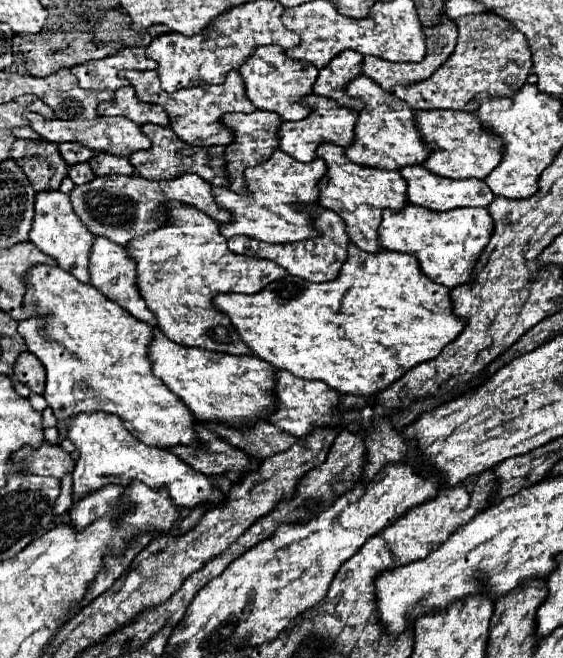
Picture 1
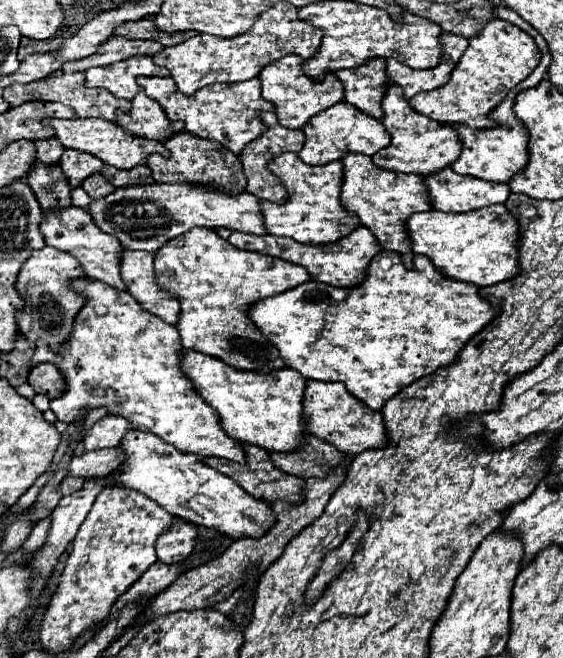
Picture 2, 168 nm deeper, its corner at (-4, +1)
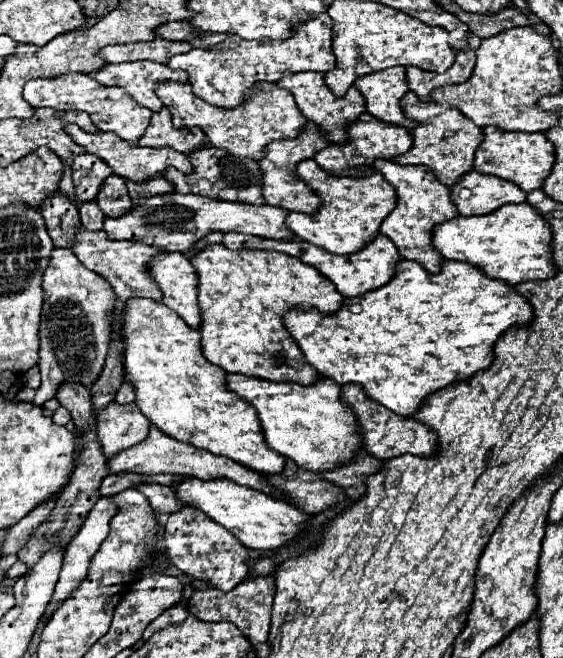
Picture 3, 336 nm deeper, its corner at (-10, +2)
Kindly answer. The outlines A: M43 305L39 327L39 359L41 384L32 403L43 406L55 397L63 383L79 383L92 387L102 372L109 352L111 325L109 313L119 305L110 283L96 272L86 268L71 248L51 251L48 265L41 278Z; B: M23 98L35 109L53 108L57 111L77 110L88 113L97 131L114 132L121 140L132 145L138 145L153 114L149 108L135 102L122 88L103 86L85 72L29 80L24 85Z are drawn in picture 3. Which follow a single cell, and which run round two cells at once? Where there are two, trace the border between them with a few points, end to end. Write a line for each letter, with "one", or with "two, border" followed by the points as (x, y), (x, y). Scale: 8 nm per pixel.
A: one
B: one

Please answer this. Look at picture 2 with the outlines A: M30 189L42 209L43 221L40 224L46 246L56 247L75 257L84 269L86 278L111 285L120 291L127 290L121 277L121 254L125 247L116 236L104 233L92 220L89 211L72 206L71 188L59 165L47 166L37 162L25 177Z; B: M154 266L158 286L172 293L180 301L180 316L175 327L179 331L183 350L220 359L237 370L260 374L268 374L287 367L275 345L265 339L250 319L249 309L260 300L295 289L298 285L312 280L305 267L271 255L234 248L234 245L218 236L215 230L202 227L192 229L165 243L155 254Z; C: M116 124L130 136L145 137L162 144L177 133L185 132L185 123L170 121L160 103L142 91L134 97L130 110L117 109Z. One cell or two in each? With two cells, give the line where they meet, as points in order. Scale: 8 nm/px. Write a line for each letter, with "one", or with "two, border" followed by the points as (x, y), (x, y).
A: two, border (71, 206), (53, 209), (44, 215)
B: one
C: one

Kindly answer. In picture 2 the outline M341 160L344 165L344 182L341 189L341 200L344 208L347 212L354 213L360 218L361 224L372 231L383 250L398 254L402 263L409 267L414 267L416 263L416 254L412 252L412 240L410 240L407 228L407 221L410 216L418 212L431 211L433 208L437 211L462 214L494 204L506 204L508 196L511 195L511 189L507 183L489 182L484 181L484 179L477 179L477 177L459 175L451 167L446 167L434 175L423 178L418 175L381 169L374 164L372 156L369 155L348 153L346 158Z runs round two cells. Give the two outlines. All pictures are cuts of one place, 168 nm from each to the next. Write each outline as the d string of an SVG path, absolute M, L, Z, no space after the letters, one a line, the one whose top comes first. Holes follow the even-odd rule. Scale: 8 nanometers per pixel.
M348 153L346 158L341 160L344 165L344 182L341 189L344 208L360 218L361 224L372 231L383 250L398 254L402 263L414 267L416 254L412 252L407 221L413 214L433 209L423 177L381 169L369 155Z
M446 167L434 175L423 178L423 180L433 208L437 211L462 214L494 204L506 204L508 196L511 195L511 189L507 183L495 183L477 179L477 177L459 175L451 167Z

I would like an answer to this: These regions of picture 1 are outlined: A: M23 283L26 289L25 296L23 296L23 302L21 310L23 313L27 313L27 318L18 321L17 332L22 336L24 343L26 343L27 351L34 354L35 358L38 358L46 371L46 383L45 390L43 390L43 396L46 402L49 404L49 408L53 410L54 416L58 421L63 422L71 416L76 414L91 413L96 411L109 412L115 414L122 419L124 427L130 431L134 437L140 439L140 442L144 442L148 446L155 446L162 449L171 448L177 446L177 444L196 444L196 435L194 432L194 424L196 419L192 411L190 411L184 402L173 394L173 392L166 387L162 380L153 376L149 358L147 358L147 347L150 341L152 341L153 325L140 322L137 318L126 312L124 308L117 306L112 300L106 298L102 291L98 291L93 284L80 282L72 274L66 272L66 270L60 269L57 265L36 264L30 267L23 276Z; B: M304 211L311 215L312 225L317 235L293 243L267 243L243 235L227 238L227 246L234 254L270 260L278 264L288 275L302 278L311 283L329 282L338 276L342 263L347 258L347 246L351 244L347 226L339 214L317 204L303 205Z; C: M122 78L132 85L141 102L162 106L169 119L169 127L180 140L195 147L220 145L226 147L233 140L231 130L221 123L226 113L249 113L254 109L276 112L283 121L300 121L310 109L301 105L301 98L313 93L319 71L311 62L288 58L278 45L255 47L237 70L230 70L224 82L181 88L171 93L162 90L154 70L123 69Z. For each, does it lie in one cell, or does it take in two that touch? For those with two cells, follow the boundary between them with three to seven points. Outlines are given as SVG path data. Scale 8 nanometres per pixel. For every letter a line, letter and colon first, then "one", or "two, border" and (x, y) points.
A: one
B: one
C: two, border (237, 70), (244, 86), (245, 97), (255, 108)

